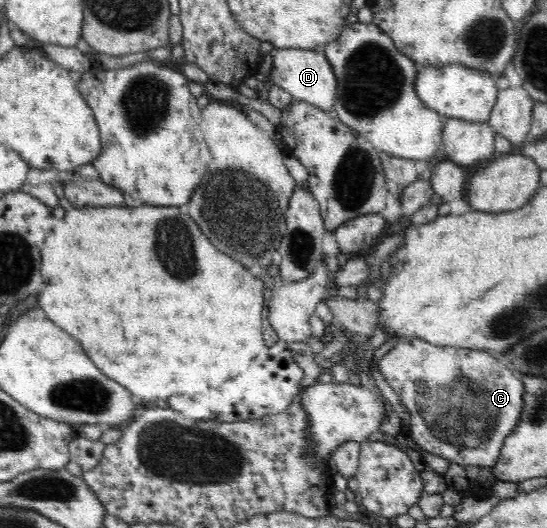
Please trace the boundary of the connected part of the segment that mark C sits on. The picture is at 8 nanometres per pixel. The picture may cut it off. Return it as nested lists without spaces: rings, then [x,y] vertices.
[[[399,339],[392,350],[381,360],[377,362],[379,371],[386,378],[391,388],[399,394],[402,403],[408,408],[410,412],[410,422],[405,425],[403,422],[403,428],[409,436],[416,441],[416,444],[428,450],[441,458],[445,458],[449,462],[456,462],[457,464],[467,468],[471,466],[479,467],[493,467],[495,466],[496,460],[499,458],[500,449],[503,448],[505,438],[512,434],[515,430],[515,426],[519,424],[519,417],[523,406],[523,393],[524,384],[520,381],[519,376],[510,367],[507,366],[506,362],[499,362],[497,358],[489,356],[487,352],[477,352],[477,350],[463,350],[463,348],[453,346],[433,346],[430,342],[425,342],[423,339]]]

